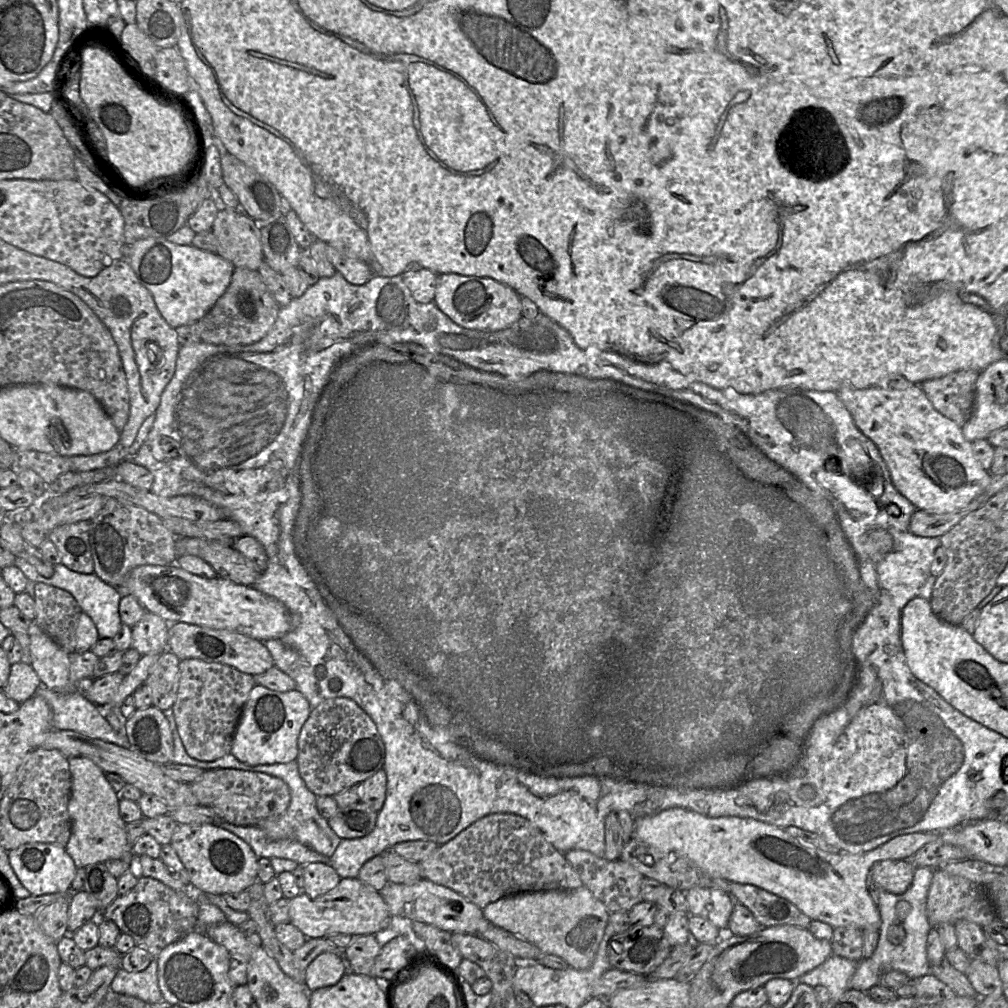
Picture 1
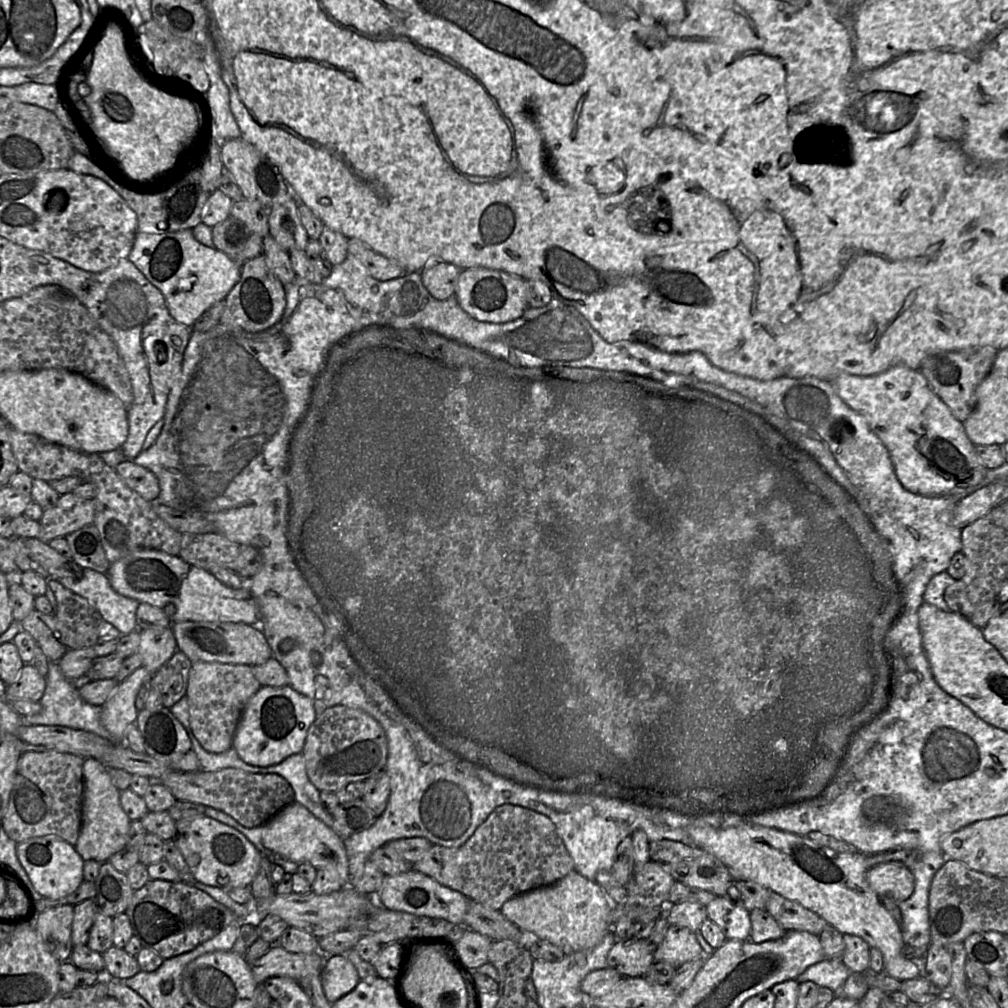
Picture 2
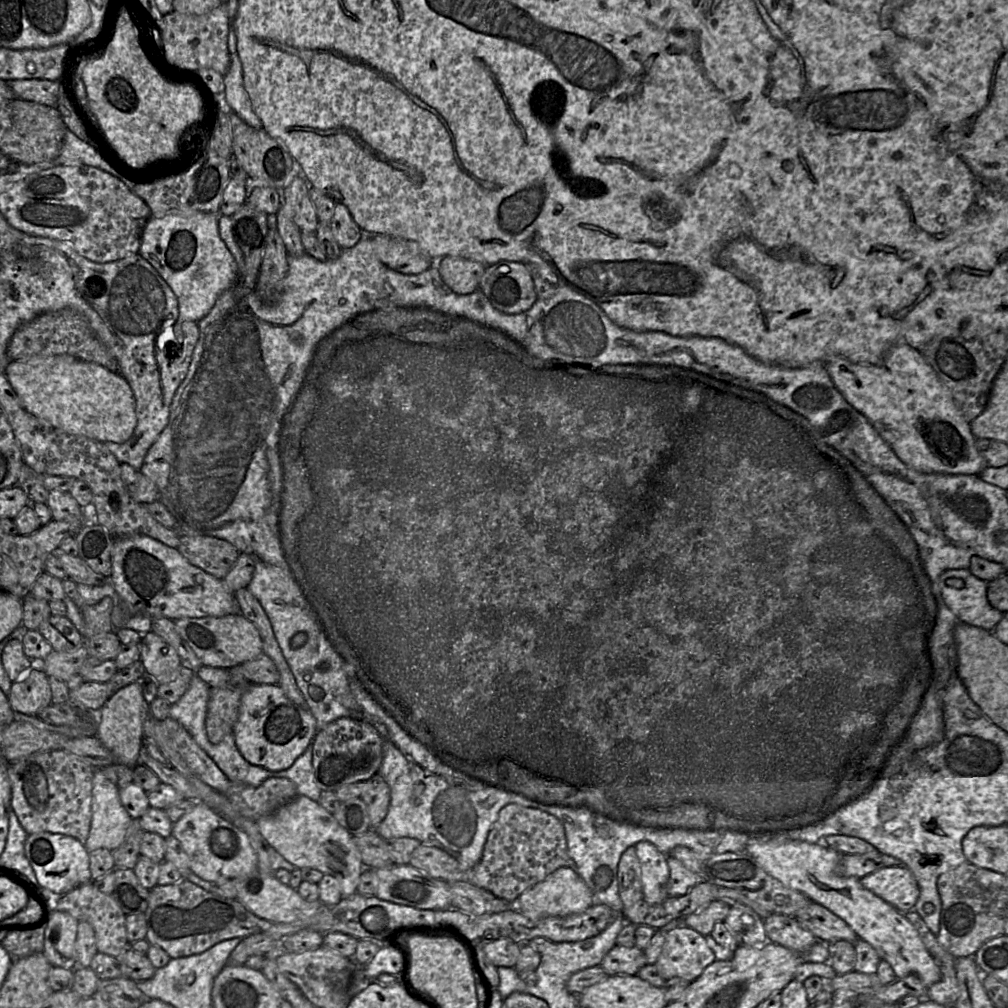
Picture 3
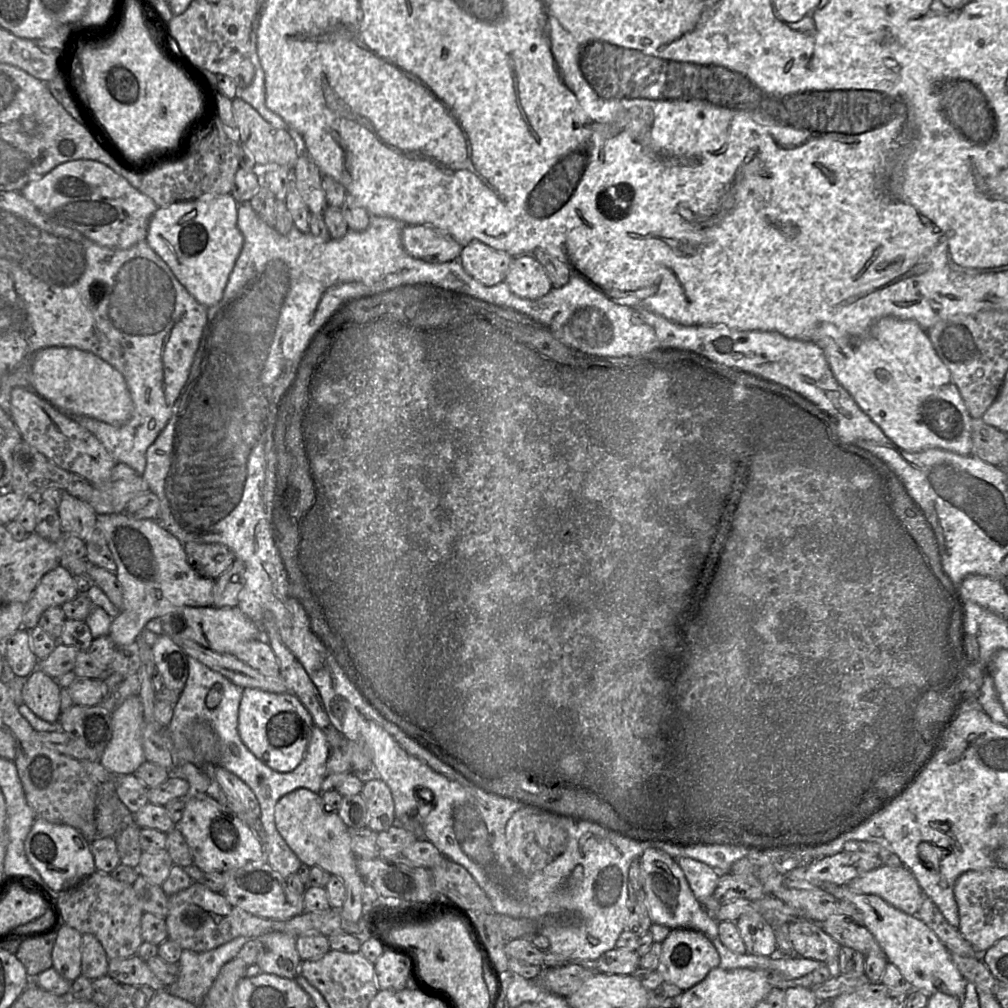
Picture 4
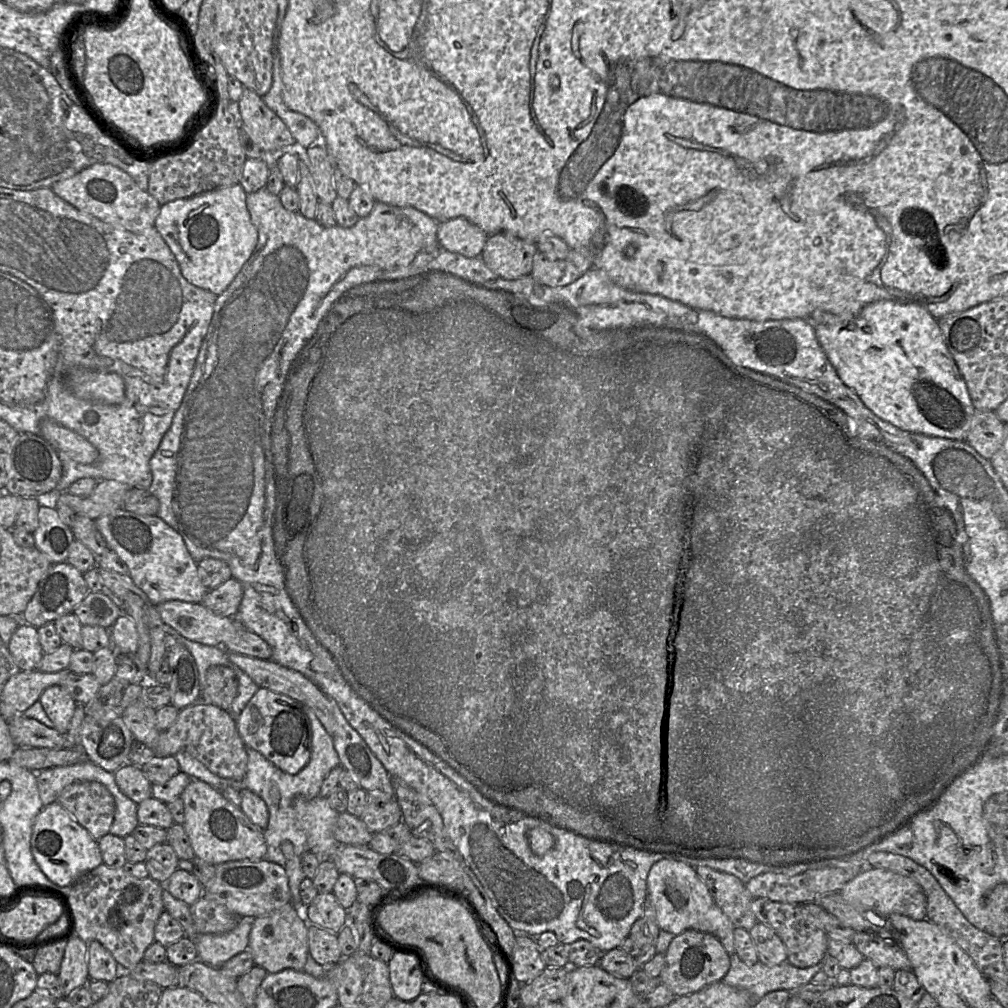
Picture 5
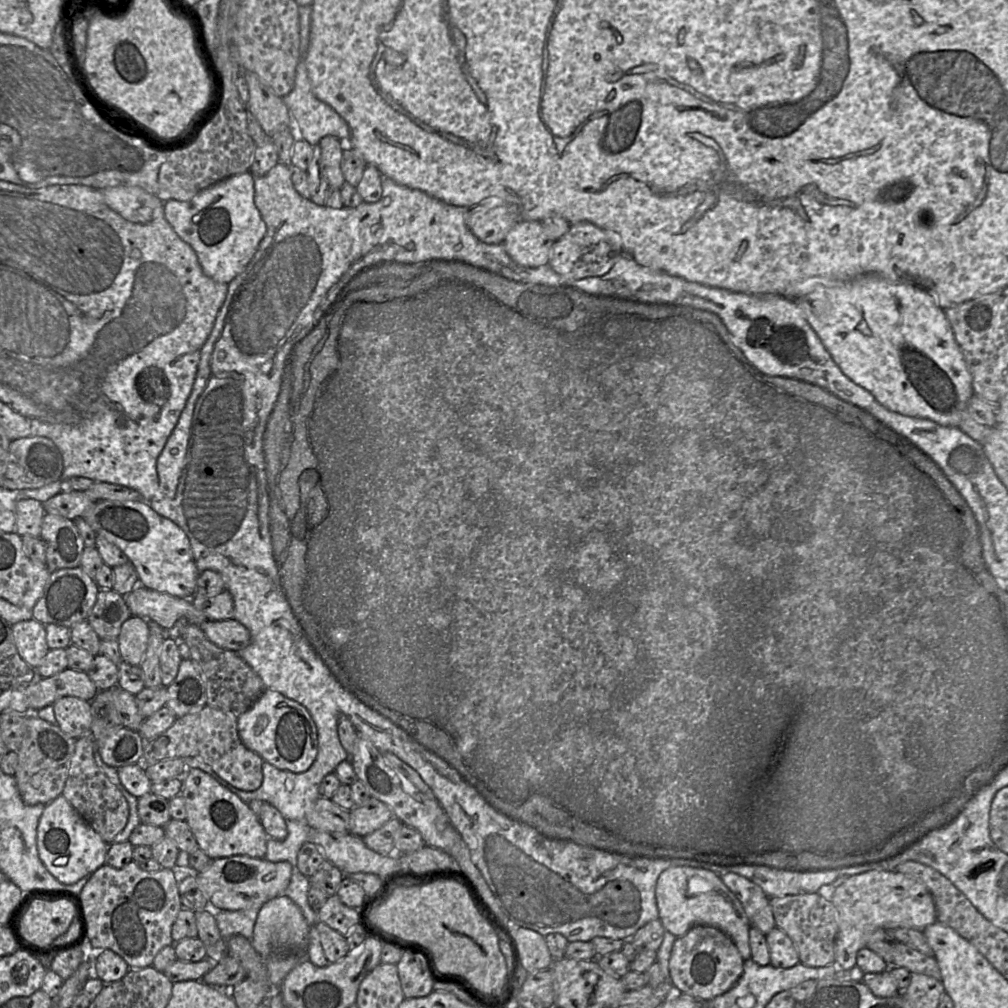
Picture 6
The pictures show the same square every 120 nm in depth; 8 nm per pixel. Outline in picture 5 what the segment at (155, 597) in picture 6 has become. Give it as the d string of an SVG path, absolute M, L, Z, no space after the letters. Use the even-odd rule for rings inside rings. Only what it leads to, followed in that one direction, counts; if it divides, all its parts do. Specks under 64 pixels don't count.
M171 600L156 609L162 622L177 634L204 645L222 647L242 627L236 618L221 616L201 603Z

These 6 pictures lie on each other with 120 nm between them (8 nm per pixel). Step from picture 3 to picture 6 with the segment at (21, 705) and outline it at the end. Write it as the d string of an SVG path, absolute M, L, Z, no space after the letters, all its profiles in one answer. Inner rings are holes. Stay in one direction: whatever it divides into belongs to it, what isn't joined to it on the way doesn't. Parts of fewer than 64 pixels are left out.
M65 696L53 704L57 725L72 738L91 734L92 714L90 701L73 696Z

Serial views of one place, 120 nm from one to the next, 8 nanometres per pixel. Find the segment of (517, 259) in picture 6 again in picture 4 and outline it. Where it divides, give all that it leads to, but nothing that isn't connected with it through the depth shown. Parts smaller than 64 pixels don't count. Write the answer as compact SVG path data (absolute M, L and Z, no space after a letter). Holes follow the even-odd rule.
M473 241L463 247L459 262L472 278L491 287L504 283L513 258L506 252Z

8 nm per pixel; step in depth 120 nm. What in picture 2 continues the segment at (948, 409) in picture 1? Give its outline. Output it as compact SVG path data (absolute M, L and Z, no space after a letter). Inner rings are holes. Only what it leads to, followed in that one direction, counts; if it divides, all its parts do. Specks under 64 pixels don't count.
M983 346L965 351L943 351L927 356L918 370L926 378L931 390L946 404L953 416L964 422L976 406L976 389L989 374L998 350Z

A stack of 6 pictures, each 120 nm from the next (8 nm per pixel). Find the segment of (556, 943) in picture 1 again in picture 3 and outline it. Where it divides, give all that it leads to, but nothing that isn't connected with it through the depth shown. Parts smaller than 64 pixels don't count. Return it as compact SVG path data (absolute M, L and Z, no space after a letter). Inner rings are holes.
M560 867L515 900L515 909L531 919L548 916L564 917L584 912L591 905L593 905L592 891L579 874L570 867Z

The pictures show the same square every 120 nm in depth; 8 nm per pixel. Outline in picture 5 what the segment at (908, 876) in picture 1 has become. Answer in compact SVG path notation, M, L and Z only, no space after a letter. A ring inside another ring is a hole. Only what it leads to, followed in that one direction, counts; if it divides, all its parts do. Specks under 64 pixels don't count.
M873 867L847 882L839 893L850 905L872 909L887 917L893 913L914 920L924 920L927 917L927 900L922 887L912 878L893 871Z

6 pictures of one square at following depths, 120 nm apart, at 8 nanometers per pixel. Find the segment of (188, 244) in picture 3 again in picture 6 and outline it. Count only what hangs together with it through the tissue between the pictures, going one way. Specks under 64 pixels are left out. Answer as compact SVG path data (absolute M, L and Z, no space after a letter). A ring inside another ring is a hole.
M248 171L228 177L198 193L188 201L164 202L164 215L177 235L195 251L203 272L228 284L241 274L267 232L254 202L255 177Z

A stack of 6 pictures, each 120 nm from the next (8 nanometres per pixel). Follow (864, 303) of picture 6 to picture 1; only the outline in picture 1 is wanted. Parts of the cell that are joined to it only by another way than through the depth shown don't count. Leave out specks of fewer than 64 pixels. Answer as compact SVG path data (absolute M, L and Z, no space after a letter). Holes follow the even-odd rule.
M898 378L893 384L864 389L843 386L835 392L852 415L858 429L877 446L895 488L918 510L939 514L958 511L989 486L991 474L976 460L972 443L964 437L961 427L933 407L920 385Z

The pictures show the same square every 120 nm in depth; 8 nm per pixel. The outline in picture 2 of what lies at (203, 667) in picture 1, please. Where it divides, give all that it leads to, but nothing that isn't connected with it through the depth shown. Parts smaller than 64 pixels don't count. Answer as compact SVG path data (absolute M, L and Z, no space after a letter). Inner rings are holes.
M217 662L192 663L186 692L189 705L189 723L194 737L206 751L223 753L232 747L233 737L246 704L262 686L255 678L252 667L242 664L224 664Z

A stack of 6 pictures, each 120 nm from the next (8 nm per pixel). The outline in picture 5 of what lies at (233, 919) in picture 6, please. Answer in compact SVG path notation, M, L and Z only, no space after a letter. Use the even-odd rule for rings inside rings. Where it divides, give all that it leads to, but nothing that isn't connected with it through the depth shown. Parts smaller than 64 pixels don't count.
M242 917L237 926L226 933L198 935L193 939L197 960L210 967L220 968L229 959L247 950L254 919Z

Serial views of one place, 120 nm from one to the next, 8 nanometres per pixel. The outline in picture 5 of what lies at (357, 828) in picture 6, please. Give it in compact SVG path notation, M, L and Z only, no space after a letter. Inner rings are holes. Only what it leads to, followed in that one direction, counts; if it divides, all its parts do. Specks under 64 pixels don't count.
M382 791L367 792L367 802L362 819L368 830L374 834L386 830L402 821L401 809L394 796Z

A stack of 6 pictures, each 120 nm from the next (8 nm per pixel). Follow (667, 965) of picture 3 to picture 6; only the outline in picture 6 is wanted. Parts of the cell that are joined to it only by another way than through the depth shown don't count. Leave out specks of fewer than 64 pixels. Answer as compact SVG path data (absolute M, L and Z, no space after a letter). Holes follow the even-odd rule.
M696 926L684 936L677 937L669 959L669 972L676 992L688 994L701 1001L710 1001L730 990L743 973L744 960L732 939L711 926Z

